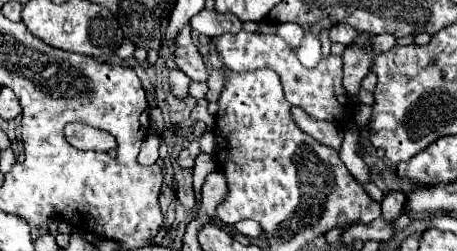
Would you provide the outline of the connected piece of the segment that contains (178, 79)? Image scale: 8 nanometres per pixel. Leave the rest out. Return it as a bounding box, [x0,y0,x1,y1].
[169,69,191,99]

